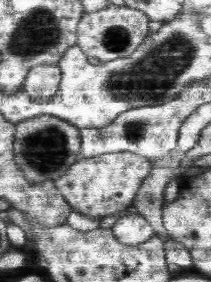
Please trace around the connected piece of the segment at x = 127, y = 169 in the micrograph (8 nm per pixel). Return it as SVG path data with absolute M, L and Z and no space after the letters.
M101 153L94 157L79 159L61 178L54 180L54 183L73 211L80 212L88 218L101 219L131 207L143 180L153 168L153 163L149 159L137 153Z

